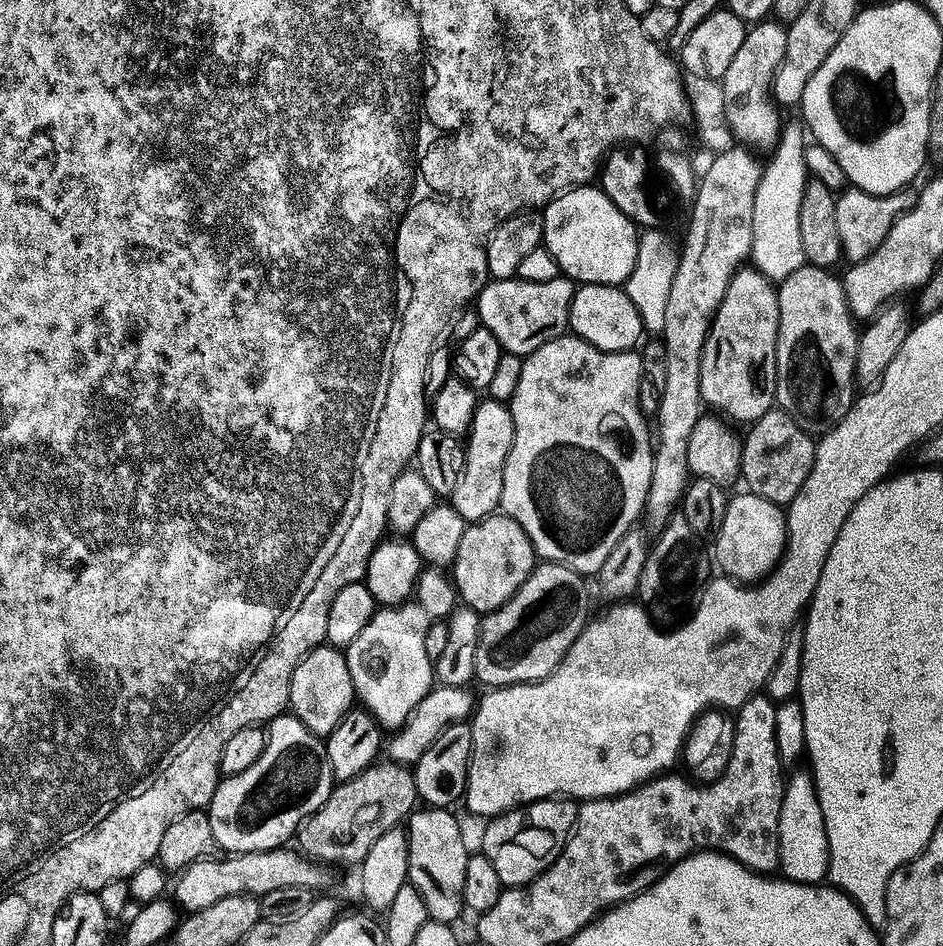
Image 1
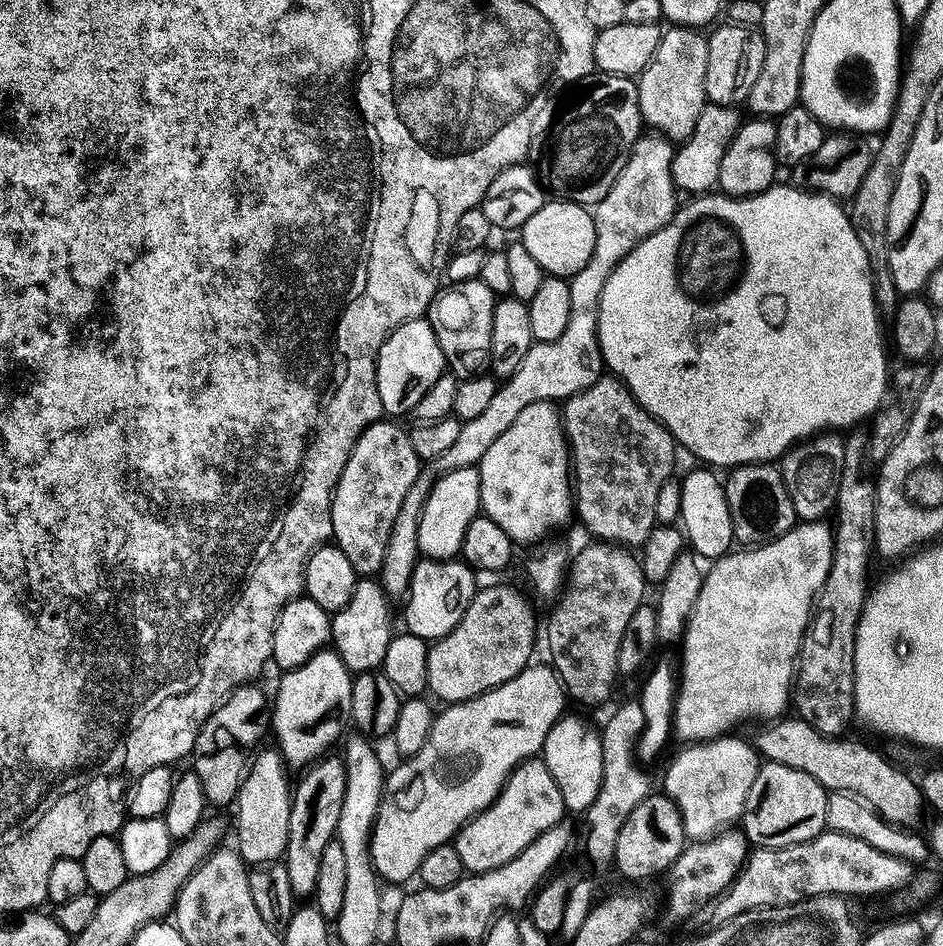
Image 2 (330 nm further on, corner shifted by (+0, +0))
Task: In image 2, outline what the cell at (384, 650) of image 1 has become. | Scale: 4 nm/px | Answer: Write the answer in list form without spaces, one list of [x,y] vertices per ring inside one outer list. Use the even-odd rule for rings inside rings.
[[[463,468],[440,477],[420,516],[420,551],[429,560],[455,561],[463,553],[470,524],[481,515],[480,469]]]

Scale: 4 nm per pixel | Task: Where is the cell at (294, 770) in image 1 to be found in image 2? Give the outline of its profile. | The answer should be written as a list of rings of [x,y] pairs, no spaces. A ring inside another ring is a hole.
[[[325,650],[316,655],[314,659],[310,662],[306,662],[306,666],[302,666],[301,668],[295,668],[292,672],[284,672],[281,675],[280,680],[280,693],[277,694],[276,698],[274,696],[274,704],[276,700],[276,713],[271,713],[270,716],[270,724],[271,727],[275,730],[276,727],[276,740],[280,745],[278,745],[278,751],[281,756],[284,757],[285,763],[289,769],[293,771],[298,770],[297,772],[305,771],[310,768],[317,762],[317,760],[321,759],[325,754],[331,753],[333,751],[332,748],[336,743],[340,740],[340,735],[344,732],[344,723],[351,721],[352,717],[352,687],[354,676],[353,673],[348,671],[347,666],[342,662],[342,658],[335,652],[334,650]]]

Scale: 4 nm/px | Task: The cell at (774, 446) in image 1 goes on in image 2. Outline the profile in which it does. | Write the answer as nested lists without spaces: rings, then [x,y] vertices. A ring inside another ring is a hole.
[[[747,464],[745,468],[731,469],[724,493],[730,506],[730,518],[734,522],[736,544],[759,546],[782,538],[798,521],[794,502],[786,490],[784,473],[772,464]]]

